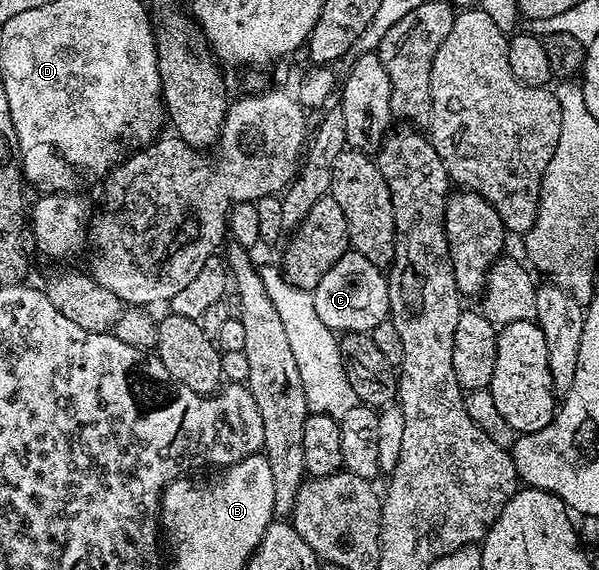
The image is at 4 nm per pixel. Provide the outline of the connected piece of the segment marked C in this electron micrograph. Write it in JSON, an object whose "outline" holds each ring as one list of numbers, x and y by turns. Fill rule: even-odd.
{"outline":[[347,251,324,271,324,275,312,286,316,315,324,322,324,327,343,333,368,333,387,321,390,316,388,303,388,283,383,266,368,263,364,255]]}

